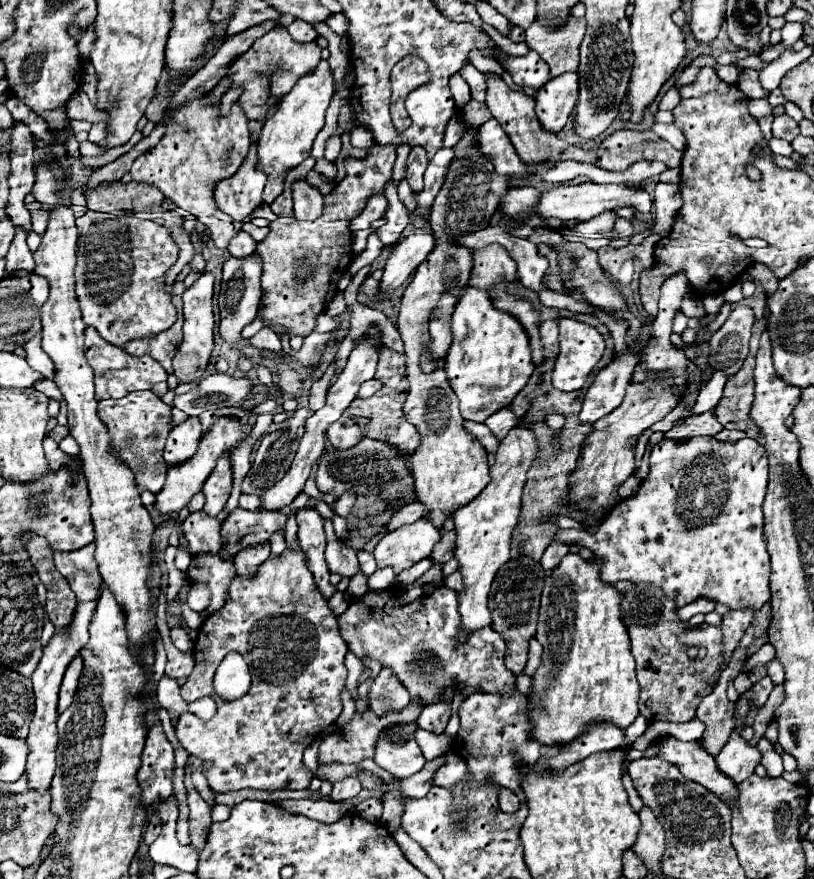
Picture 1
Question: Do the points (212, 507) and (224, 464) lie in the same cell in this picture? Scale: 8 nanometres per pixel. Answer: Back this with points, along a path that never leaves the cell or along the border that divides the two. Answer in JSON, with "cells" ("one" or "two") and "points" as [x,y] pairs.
{"cells":"one","points":[[209,498]]}

